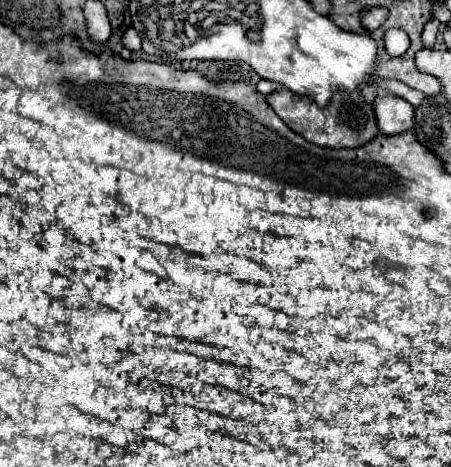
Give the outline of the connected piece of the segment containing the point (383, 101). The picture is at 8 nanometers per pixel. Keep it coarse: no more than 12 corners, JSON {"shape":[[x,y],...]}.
{"shape":[[378,95],[374,109],[386,135],[414,125],[414,107],[396,95]]}

